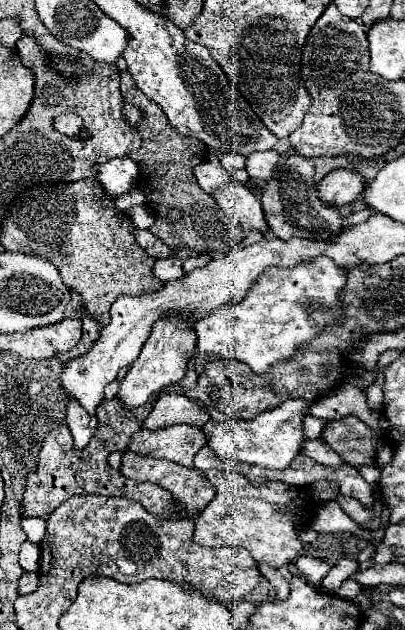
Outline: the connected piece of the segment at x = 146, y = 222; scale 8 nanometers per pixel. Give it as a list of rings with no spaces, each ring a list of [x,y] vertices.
[[[129,207],[127,215],[129,215],[129,219],[133,221],[133,225],[137,229],[149,229],[153,225],[153,221],[155,221],[153,213],[148,208]]]

